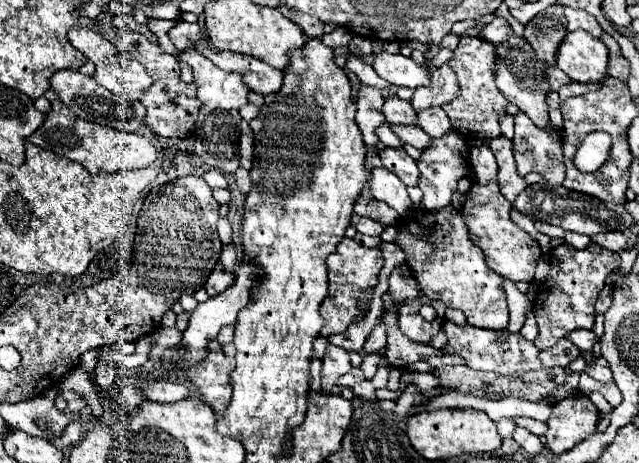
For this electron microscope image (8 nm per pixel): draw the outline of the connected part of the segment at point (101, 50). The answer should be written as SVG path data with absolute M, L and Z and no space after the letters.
M72 28L72 30L68 32L68 40L70 40L70 44L72 44L76 50L80 50L90 62L94 62L96 72L94 72L92 78L94 78L100 86L112 90L114 94L126 94L126 96L130 96L130 98L134 98L134 100L140 100L140 98L142 98L142 94L144 94L146 88L150 86L150 76L146 74L146 70L142 68L142 64L138 64L138 60L134 60L134 56L130 56L130 54L120 54L120 52L114 48L112 42L104 40L98 32L84 30L84 28Z

